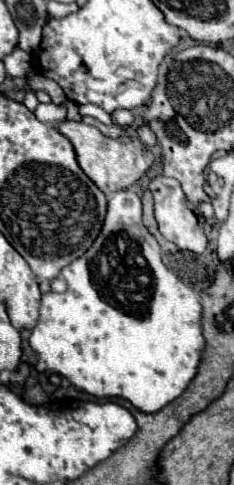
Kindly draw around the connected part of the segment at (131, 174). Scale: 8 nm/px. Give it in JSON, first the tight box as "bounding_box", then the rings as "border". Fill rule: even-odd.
{"bounding_box":[58,121,154,197],"border":[[[60,121],[58,131],[70,139],[74,151],[76,151],[76,161],[80,169],[94,181],[94,185],[108,197],[120,189],[126,189],[134,185],[152,165],[154,155],[150,149],[136,137],[136,135],[120,135],[118,139],[110,139],[102,135],[96,127],[90,127],[82,121]]]}

